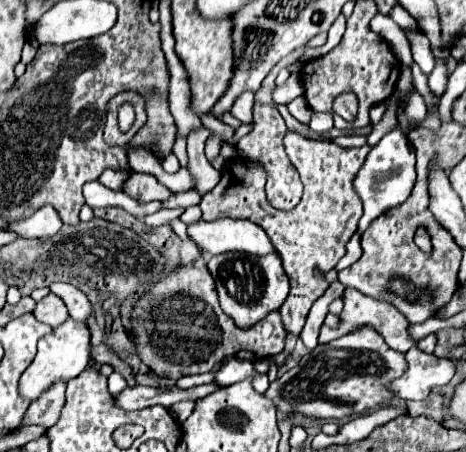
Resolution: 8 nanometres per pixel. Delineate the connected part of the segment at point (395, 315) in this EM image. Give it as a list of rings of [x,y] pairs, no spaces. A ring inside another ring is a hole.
[[[347,288],[347,290],[345,290],[343,300],[345,300],[345,308],[343,308],[343,312],[341,312],[341,316],[339,316],[339,318],[341,318],[341,324],[339,324],[339,328],[327,328],[327,326],[323,324],[323,326],[321,326],[321,334],[319,334],[319,342],[321,342],[321,344],[331,342],[331,340],[335,340],[335,338],[339,338],[339,336],[345,336],[345,334],[357,330],[357,328],[363,326],[363,324],[369,324],[369,326],[373,326],[373,328],[385,338],[385,342],[387,342],[393,350],[407,352],[407,350],[413,346],[413,340],[411,340],[411,336],[407,334],[407,326],[409,326],[407,318],[405,318],[397,308],[393,308],[389,302],[379,302],[379,300],[369,298],[369,296],[365,296],[365,294],[361,294],[361,292],[353,290],[353,288]]]

